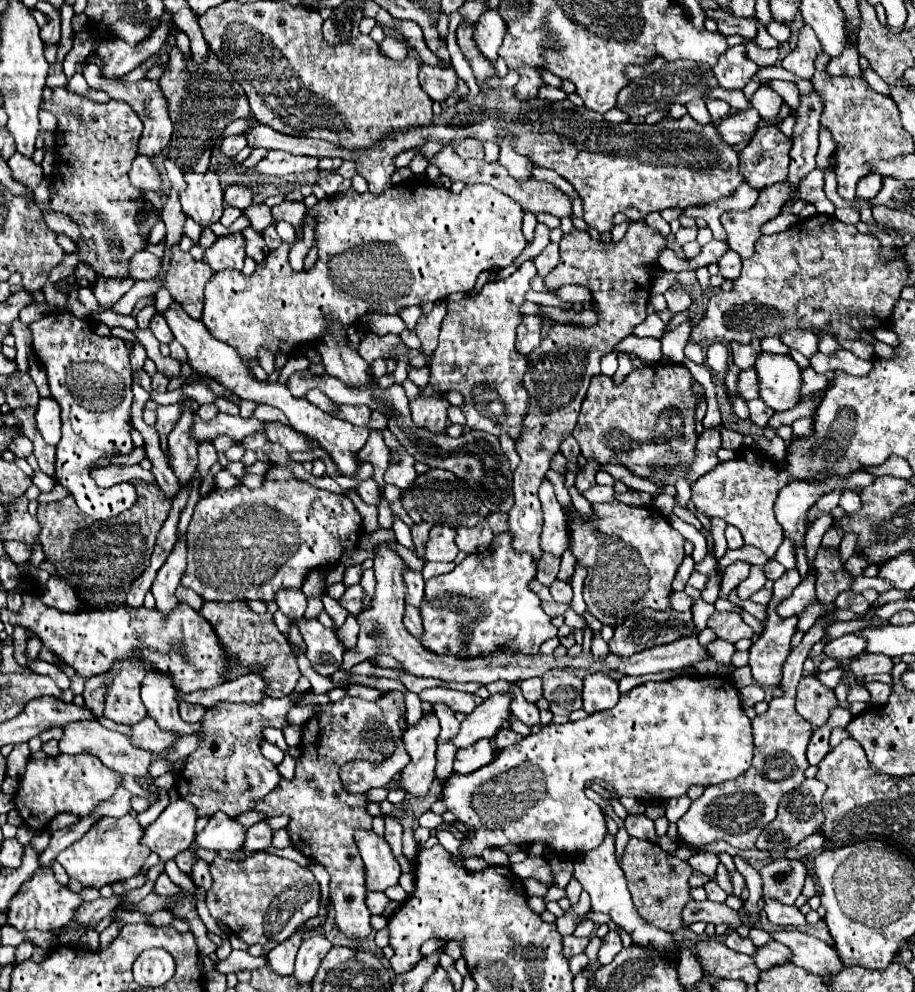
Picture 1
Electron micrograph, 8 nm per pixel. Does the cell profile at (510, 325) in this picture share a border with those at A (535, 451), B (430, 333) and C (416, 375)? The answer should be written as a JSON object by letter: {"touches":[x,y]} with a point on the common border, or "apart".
{"A":{"touches":[528,397]},"B":{"touches":[440,327]},"C":{"touches":[429,374]}}

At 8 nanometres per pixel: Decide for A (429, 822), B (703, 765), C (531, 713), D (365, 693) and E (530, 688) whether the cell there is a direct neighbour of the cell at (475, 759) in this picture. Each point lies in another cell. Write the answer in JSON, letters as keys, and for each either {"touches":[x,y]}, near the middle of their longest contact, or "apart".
{"A":"apart","B":{"touches":[476,769]},"C":"apart","D":"apart","E":"apart"}

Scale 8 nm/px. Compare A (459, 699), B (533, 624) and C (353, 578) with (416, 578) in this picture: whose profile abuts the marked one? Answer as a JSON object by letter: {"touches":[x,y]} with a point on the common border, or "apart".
{"A":"apart","B":{"touches":[423,594]},"C":"apart"}

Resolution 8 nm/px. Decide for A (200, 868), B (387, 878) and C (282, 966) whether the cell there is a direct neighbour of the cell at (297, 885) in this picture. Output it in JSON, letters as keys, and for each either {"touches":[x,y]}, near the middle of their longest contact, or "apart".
{"A":{"touches":[210,876]},"B":"apart","C":{"touches":[289,936]}}

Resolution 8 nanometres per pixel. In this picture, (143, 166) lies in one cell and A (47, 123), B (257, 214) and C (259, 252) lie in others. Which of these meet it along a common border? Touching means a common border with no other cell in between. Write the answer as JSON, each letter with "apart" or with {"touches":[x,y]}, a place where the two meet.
{"A":"apart","B":"apart","C":"apart"}

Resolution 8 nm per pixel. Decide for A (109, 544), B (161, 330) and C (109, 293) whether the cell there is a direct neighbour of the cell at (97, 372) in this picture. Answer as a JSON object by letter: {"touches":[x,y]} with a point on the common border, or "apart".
{"A":{"touches":[110,517]},"B":"apart","C":"apart"}

